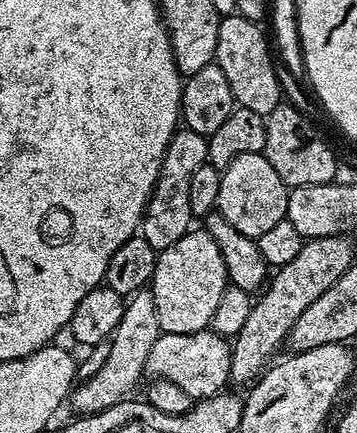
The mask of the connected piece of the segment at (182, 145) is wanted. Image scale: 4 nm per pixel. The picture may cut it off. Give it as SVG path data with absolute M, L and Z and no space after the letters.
M179 129L165 149L165 157L161 161L161 173L147 202L147 212L143 214L141 224L143 239L149 241L149 245L153 245L157 253L169 249L169 245L181 241L181 237L185 237L188 231L192 230L193 216L189 209L189 185L193 173L197 173L201 164L207 162L207 141L206 135Z

